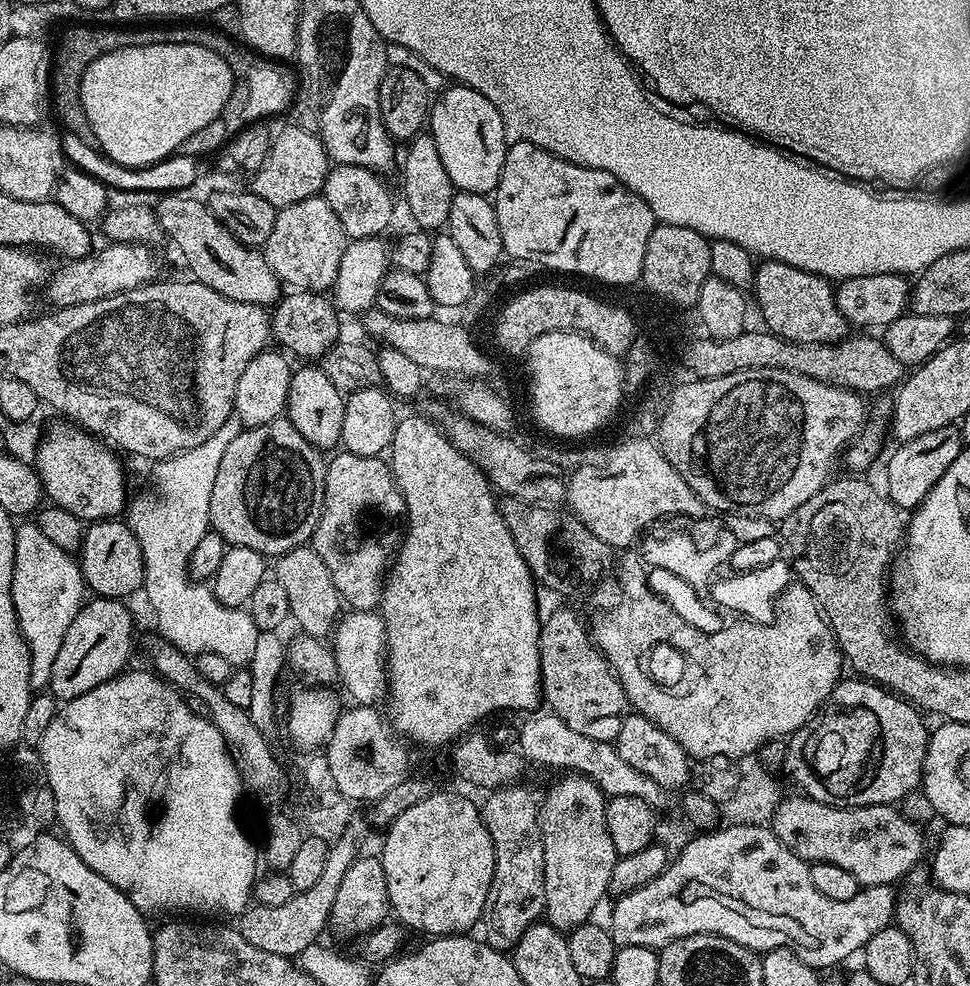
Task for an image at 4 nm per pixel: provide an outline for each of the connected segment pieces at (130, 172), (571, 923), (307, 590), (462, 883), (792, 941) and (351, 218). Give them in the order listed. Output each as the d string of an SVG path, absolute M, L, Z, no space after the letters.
M64 132L60 136L60 149L64 151L65 161L69 165L83 170L94 178L98 178L109 189L125 188L128 192L156 192L155 194L176 194L188 190L196 180L197 157L191 154L173 154L156 164L148 164L144 168L127 168L105 156L93 142L85 142L78 134Z
M564 774L560 781L545 794L538 808L542 850L544 851L544 911L547 923L567 934L579 924L589 923L593 919L592 911L600 904L603 896L609 895L610 874L618 859L614 842L606 830L604 806L606 797L593 780L579 774Z
M301 546L275 557L274 578L282 582L286 589L286 599L290 602L291 619L300 623L299 631L305 636L327 637L335 628L342 612L342 598L326 570L326 562L318 558L315 548Z
M433 791L432 795L422 798L422 802L410 806L410 810L398 814L383 836L384 849L379 849L378 855L386 870L388 903L395 919L405 929L413 928L416 932L425 932L425 937L435 938L459 936L478 924L494 878L494 842L480 817L477 801L467 800L456 792Z
M764 824L720 826L715 830L708 830L703 834L696 834L696 837L692 836L684 847L675 853L674 859L669 863L662 874L658 874L650 882L646 882L642 885L641 888L636 888L632 892L623 893L623 895L617 899L620 901L612 908L612 924L610 923L612 941L621 948L625 948L626 946L642 946L643 948L655 948L659 950L683 936L697 936L703 932L709 932L711 936L721 936L730 942L738 942L738 946L751 948L752 951L757 954L773 952L776 948L790 948L794 954L798 954L798 958L802 958L802 962L806 962L812 968L817 970L832 968L835 964L842 963L847 956L852 956L855 952L857 955L857 953L864 949L866 942L870 942L870 938L874 938L874 934L878 934L878 930L887 928L893 923L896 915L898 896L892 893L893 889L889 887L889 885L873 884L871 886L861 887L860 892L854 894L854 898L848 899L847 902L834 902L830 898L818 894L818 890L814 890L814 882L810 882L808 869L809 865L805 863L805 861L798 859L795 854L772 833L771 827L765 826Z
M333 163L328 169L324 183L324 201L338 214L342 230L349 240L361 240L371 236L380 236L392 220L392 192L379 171L354 166L353 164Z

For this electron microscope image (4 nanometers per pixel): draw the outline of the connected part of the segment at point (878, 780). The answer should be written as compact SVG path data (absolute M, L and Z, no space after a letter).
M863 678L841 679L836 685L836 689L828 695L827 700L820 706L820 711L816 713L812 719L807 720L798 731L792 733L787 741L788 759L786 761L786 772L796 779L796 784L801 793L809 796L811 800L817 800L823 804L829 804L835 808L861 808L862 806L874 806L875 804L891 804L895 805L896 800L900 800L903 796L908 796L912 791L919 789L922 784L924 774L924 759L926 758L926 750L928 749L928 737L930 735L929 725L924 725L925 717L907 700L900 699L899 696L881 688L879 685L871 683Z

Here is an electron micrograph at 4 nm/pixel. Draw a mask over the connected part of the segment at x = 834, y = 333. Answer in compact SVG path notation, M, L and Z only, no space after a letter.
M764 262L755 269L754 289L756 304L760 307L760 316L764 319L763 327L792 344L807 346L835 346L849 335L850 325L836 308L836 293L833 285L822 276L811 276L787 264Z

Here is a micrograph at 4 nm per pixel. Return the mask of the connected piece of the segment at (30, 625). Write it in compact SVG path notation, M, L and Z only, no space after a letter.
M34 522L21 524L24 525L19 525L15 534L11 596L20 632L31 654L31 688L34 692L40 692L48 685L54 660L71 622L83 608L86 585L79 561L71 553L55 545Z

